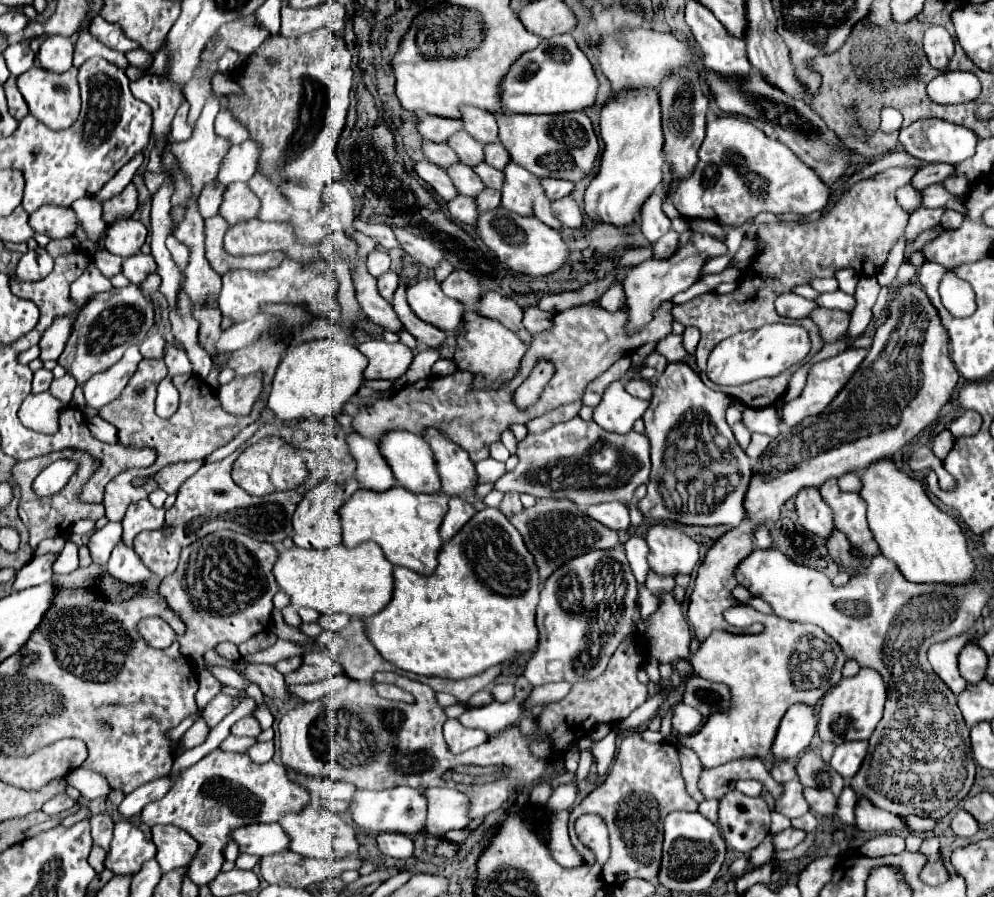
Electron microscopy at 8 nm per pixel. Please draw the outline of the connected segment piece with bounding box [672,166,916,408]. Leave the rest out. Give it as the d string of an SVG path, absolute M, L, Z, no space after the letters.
M890 168L882 174L876 174L874 178L862 180L854 184L842 200L834 206L834 210L818 218L816 222L780 222L780 224L760 224L758 238L766 242L766 248L752 260L752 264L744 270L744 280L738 284L726 284L722 282L716 292L720 294L700 294L694 300L674 306L672 316L674 320L682 322L684 326L696 326L702 332L702 340L696 348L696 364L700 368L700 378L708 388L722 390L736 400L744 402L752 408L772 406L788 388L788 380L794 370L786 370L780 376L774 378L760 378L744 384L742 388L718 388L714 382L706 376L706 360L712 352L712 348L736 334L750 328L760 328L764 324L772 322L790 322L790 324L802 324L808 328L806 320L792 320L782 318L776 314L774 300L784 294L784 290L792 290L796 284L806 284L808 278L818 276L834 276L840 268L854 268L858 276L876 276L878 268L886 262L888 252L896 244L898 238L904 236L904 228L908 224L908 214L900 208L896 202L896 190L910 182L910 178L916 174L916 168Z

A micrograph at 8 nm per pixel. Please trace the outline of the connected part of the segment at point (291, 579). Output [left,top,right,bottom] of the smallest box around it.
[274,544,394,618]

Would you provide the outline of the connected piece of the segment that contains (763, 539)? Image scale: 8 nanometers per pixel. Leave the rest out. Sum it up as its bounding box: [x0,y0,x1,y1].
[754,528,774,550]

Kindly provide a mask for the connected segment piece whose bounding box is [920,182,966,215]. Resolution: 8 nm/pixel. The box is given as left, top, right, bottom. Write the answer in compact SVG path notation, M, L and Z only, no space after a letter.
M942 182L924 188L922 194L924 194L924 196L922 196L924 202L922 202L920 208L947 208L954 209L963 215L966 214L966 208L963 202L956 196L950 194L944 186L942 186Z

